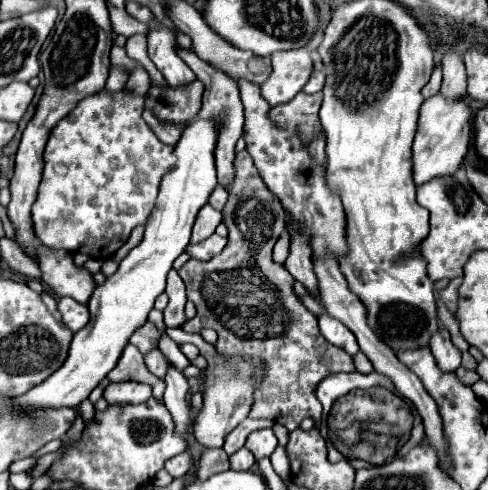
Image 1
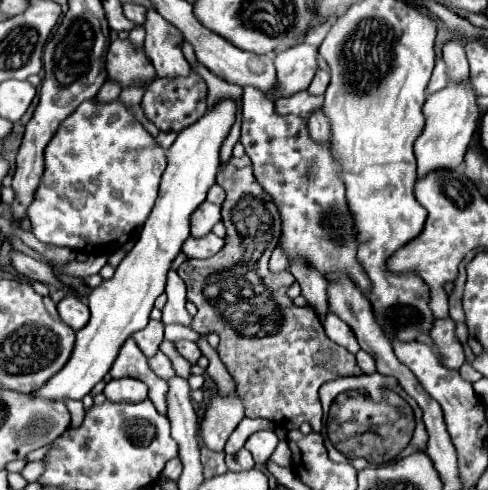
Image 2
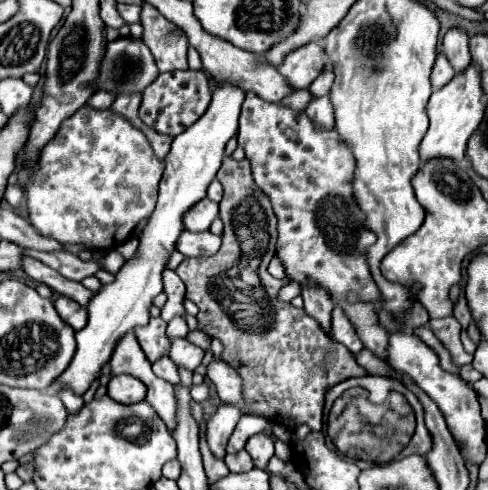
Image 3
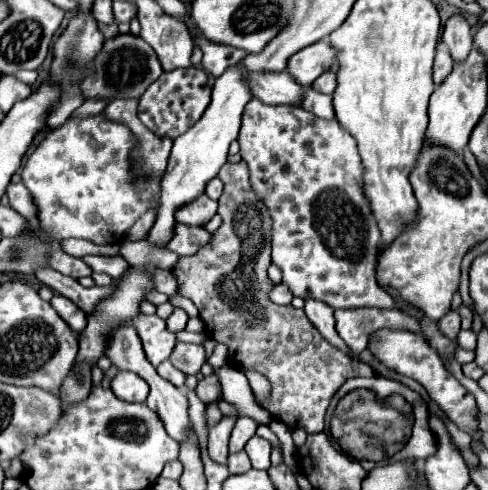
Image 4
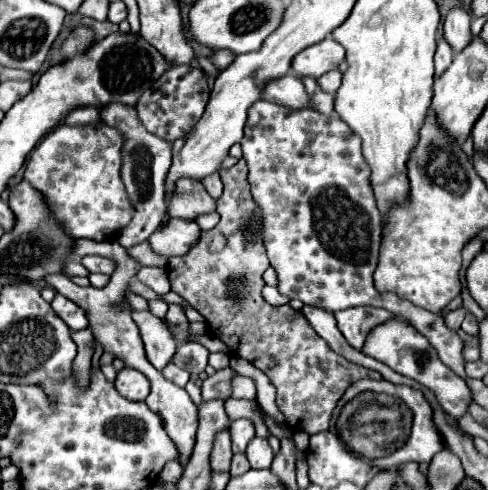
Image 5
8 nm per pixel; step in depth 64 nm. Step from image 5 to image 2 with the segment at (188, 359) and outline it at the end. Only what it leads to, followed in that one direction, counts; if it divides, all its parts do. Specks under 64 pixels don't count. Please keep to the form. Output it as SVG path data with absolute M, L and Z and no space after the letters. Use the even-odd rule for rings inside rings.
M180 340L180 342L176 342L176 348L178 348L178 352L180 352L190 364L196 364L196 360L200 358L200 348L198 348L194 342Z

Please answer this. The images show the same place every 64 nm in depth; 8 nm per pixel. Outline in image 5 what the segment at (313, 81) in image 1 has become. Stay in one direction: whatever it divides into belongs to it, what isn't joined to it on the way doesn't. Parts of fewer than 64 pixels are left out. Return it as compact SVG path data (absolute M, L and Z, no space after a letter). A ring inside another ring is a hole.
M330 70L328 74L324 74L324 76L320 76L320 78L318 78L318 86L320 86L324 92L334 94L334 92L338 90L340 82L342 82L340 78L342 78L342 74L340 74L338 70Z

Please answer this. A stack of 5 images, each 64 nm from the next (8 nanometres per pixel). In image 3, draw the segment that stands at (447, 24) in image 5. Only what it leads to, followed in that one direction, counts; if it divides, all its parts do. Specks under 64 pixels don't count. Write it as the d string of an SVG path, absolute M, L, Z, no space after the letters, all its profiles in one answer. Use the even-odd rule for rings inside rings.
M450 30L444 36L444 56L452 64L454 72L464 72L470 64L470 52L468 52L468 36L460 30Z

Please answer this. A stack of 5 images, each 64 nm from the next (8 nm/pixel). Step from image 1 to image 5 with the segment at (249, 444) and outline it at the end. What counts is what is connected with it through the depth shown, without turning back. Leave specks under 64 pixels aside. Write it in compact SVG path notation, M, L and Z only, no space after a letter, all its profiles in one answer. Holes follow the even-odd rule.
M252 438L246 448L248 460L252 460L252 468L270 468L272 464L272 450L268 440L264 438Z

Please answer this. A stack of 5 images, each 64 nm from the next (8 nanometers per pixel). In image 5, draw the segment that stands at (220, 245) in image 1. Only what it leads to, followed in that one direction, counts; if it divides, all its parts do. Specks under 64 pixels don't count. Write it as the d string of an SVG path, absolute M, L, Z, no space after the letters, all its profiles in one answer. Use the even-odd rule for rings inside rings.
M166 218L166 222L150 236L154 252L162 256L184 256L200 240L200 226L190 220Z

